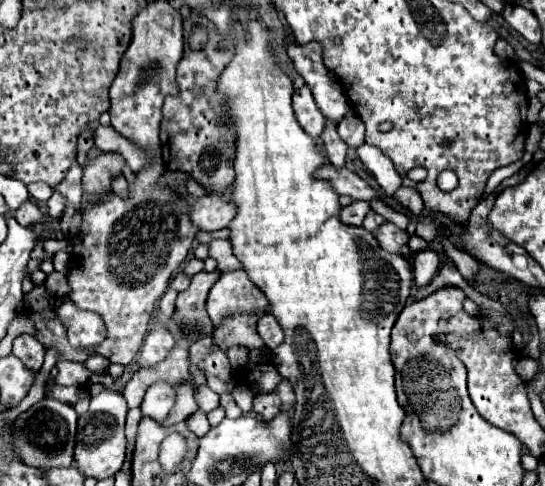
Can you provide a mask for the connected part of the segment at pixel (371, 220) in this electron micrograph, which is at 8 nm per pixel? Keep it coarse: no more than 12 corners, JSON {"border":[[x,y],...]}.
{"border":[[374,210],[368,212],[364,218],[366,230],[374,232],[380,224],[386,222],[380,214]]}

